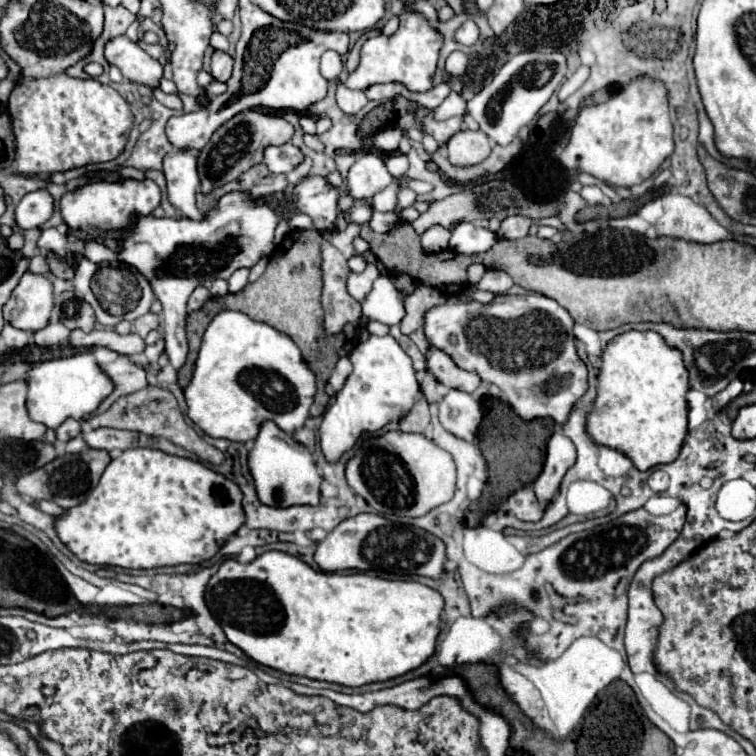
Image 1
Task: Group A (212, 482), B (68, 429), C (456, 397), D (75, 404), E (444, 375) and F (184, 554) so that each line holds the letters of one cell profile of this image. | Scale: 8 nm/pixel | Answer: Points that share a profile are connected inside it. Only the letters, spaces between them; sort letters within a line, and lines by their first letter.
A F
B
C
D
E

